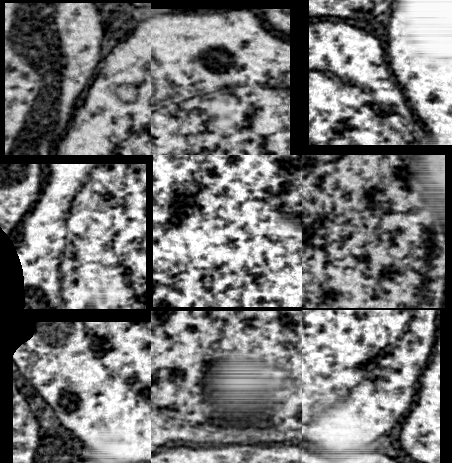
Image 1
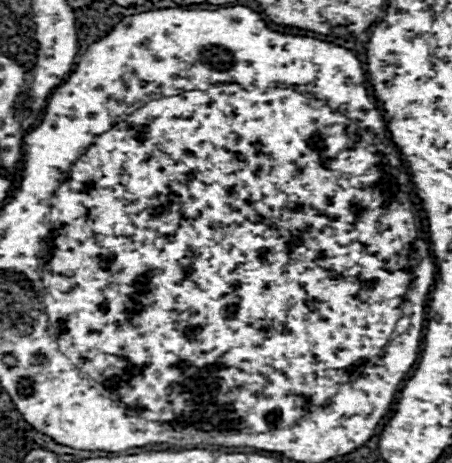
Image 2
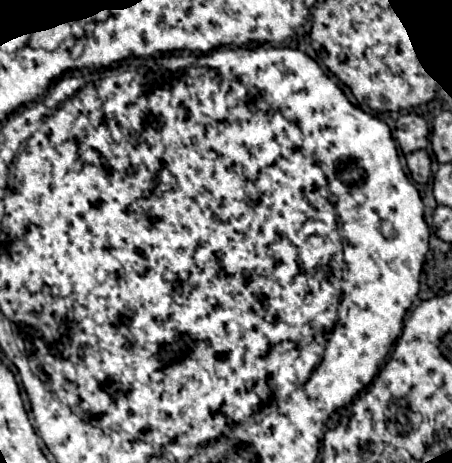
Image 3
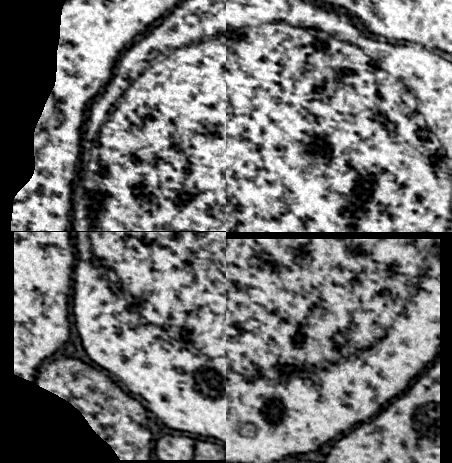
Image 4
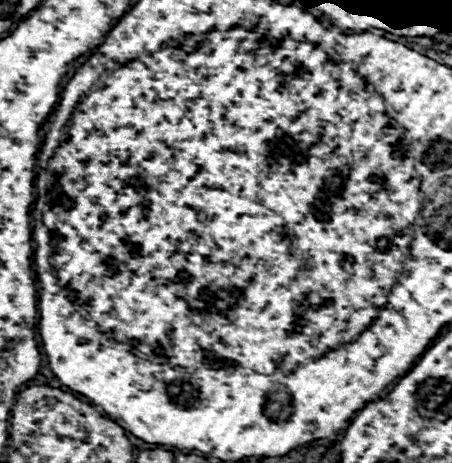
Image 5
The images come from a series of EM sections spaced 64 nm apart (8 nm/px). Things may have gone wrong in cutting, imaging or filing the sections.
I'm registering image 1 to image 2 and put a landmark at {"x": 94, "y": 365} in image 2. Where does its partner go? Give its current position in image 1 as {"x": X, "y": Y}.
{"x": 136, "y": 379}

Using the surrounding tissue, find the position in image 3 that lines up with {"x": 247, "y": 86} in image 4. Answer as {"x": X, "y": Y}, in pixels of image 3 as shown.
{"x": 54, "y": 252}

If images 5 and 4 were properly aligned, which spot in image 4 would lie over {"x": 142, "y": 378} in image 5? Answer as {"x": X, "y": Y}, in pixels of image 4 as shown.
{"x": 167, "y": 360}

